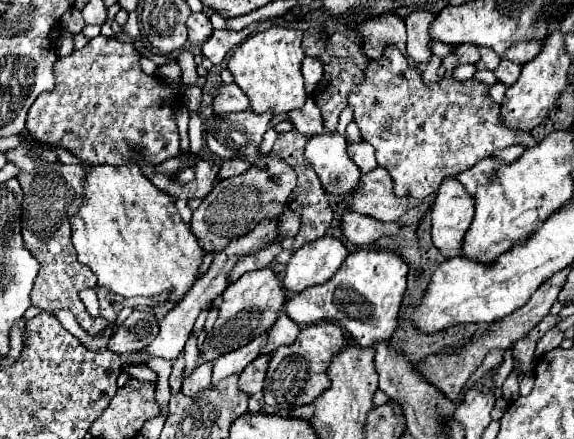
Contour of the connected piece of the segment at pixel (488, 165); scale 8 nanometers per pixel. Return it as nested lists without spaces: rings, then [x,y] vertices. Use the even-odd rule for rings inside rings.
[[[487,157],[487,159],[483,159],[481,163],[473,165],[471,169],[459,173],[455,179],[457,179],[465,189],[467,189],[469,195],[473,195],[473,193],[475,193],[475,187],[481,185],[481,183],[489,183],[491,175],[493,175],[495,169],[501,167],[501,165],[505,165],[505,161],[497,161],[497,159]]]

